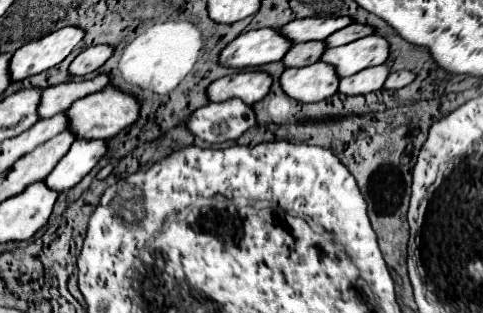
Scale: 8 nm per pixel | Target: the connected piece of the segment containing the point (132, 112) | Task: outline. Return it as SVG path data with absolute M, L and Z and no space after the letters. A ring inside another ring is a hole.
M105 87L105 91L97 91L93 95L87 95L79 101L75 101L69 107L69 119L71 129L77 137L85 139L111 139L125 127L133 125L141 113L141 99L137 99L133 93L123 91L121 87Z

